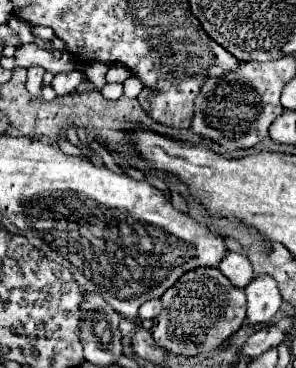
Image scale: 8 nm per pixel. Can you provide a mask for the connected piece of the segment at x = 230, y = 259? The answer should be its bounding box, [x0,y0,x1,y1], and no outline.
[218,251,254,289]

